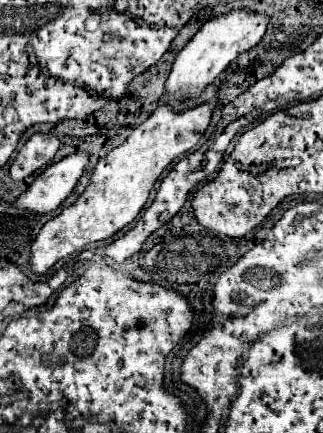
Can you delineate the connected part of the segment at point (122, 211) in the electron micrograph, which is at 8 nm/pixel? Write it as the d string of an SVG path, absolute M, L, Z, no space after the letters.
M208 100L200 106L176 112L170 104L160 104L134 132L126 138L124 144L108 152L96 166L92 180L84 194L68 208L64 208L56 218L48 220L38 232L32 244L30 264L36 274L48 272L60 258L92 244L114 236L118 230L128 226L144 204L148 202L150 190L160 174L182 154L192 150L210 124L210 116L218 100Z

